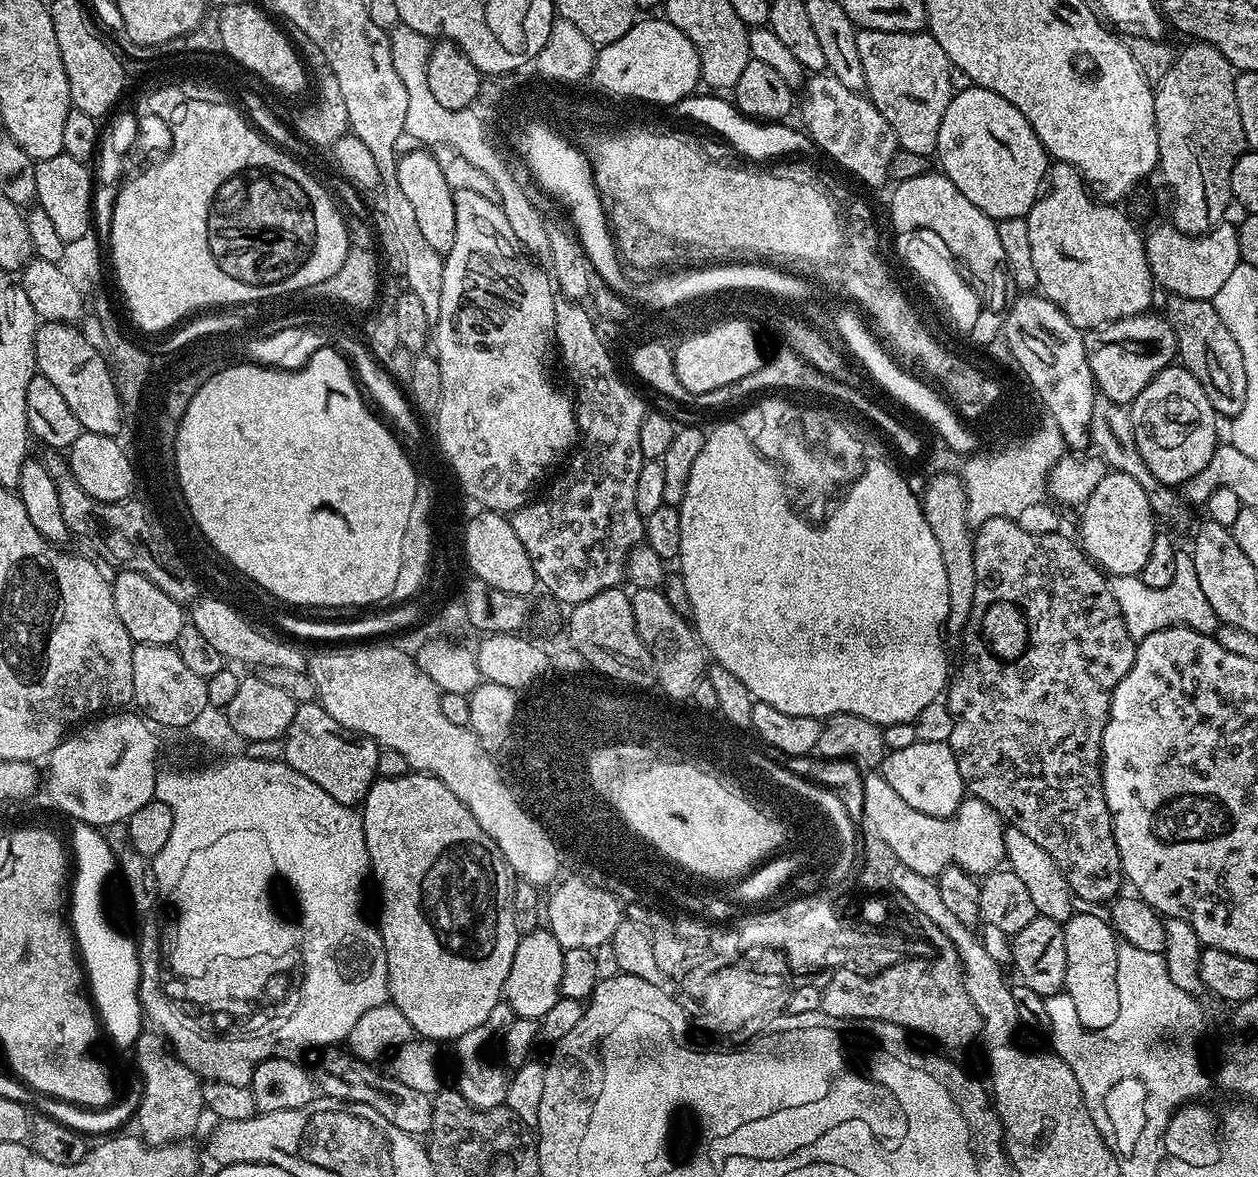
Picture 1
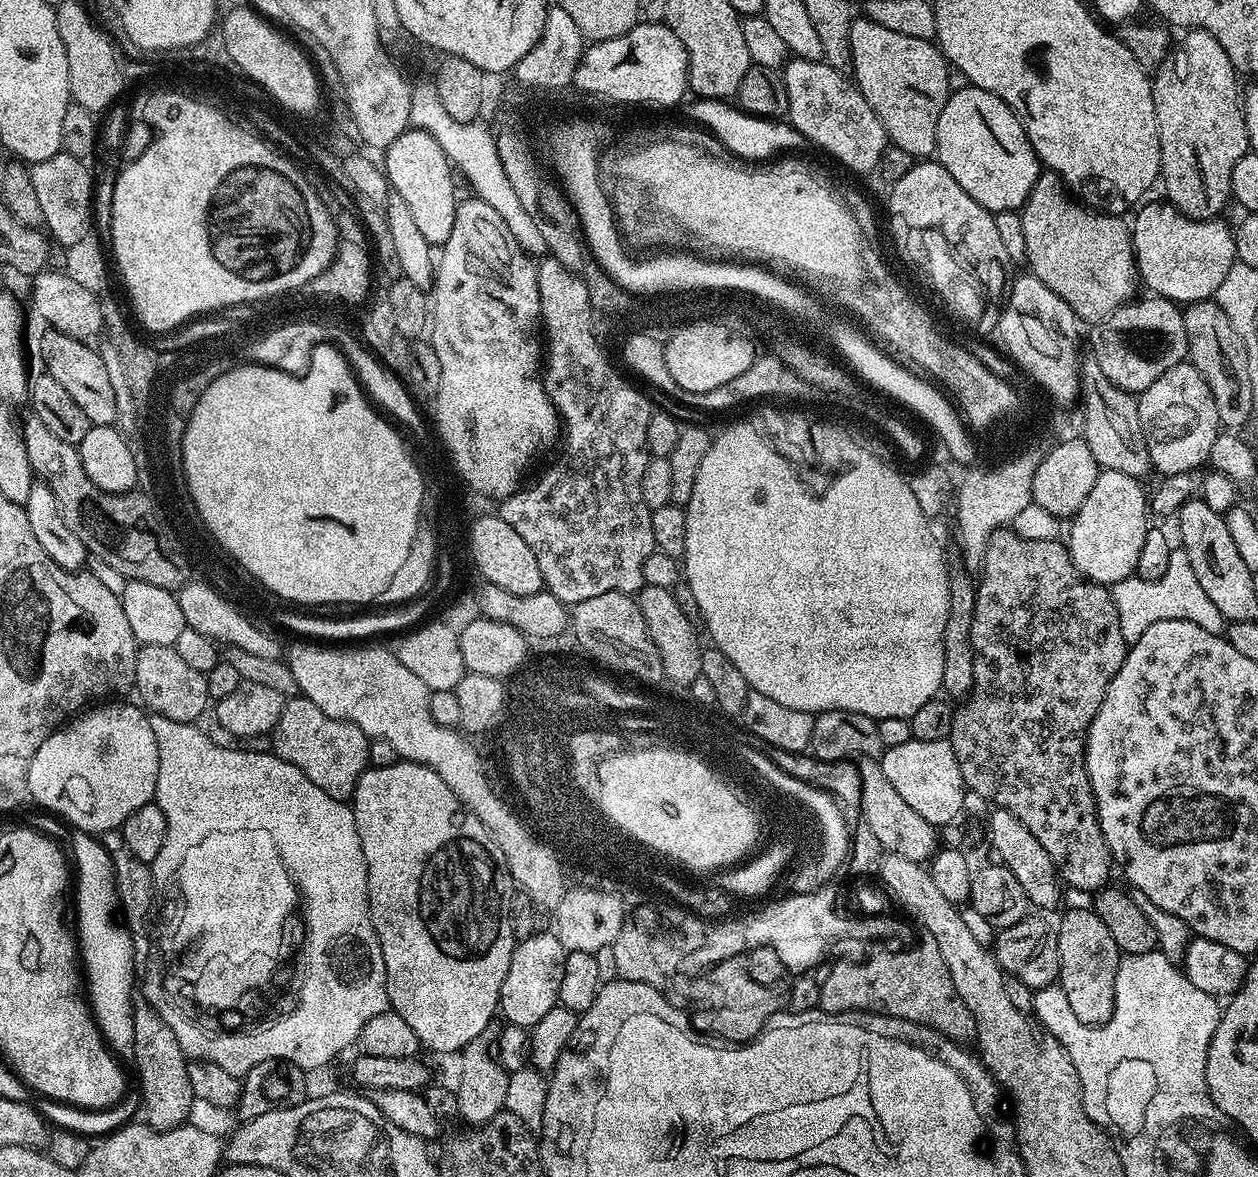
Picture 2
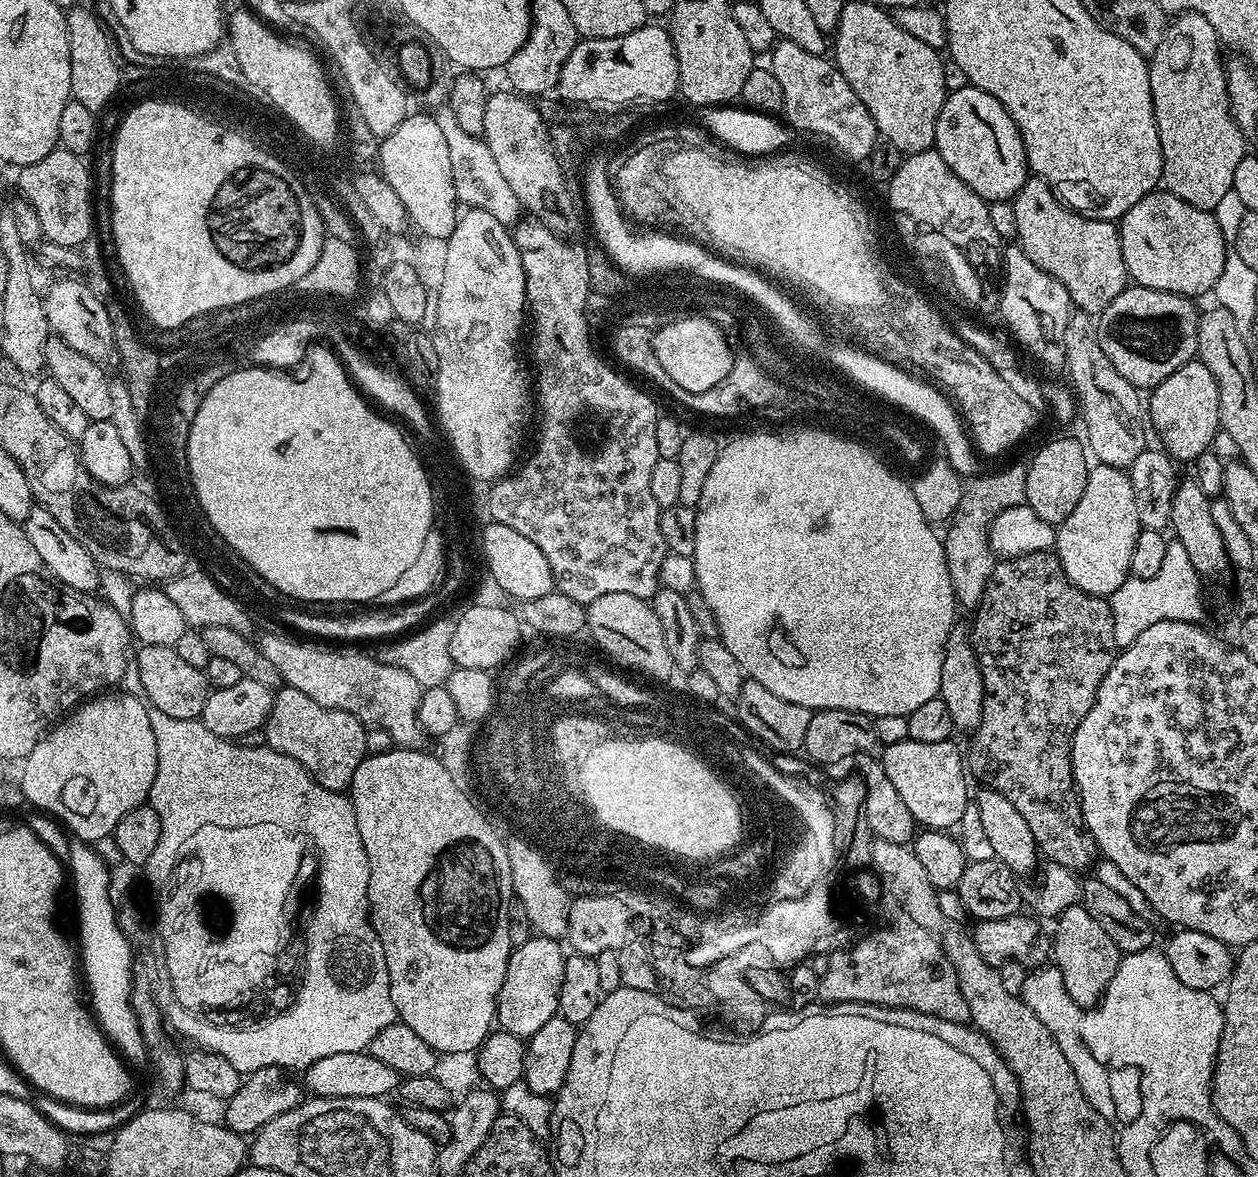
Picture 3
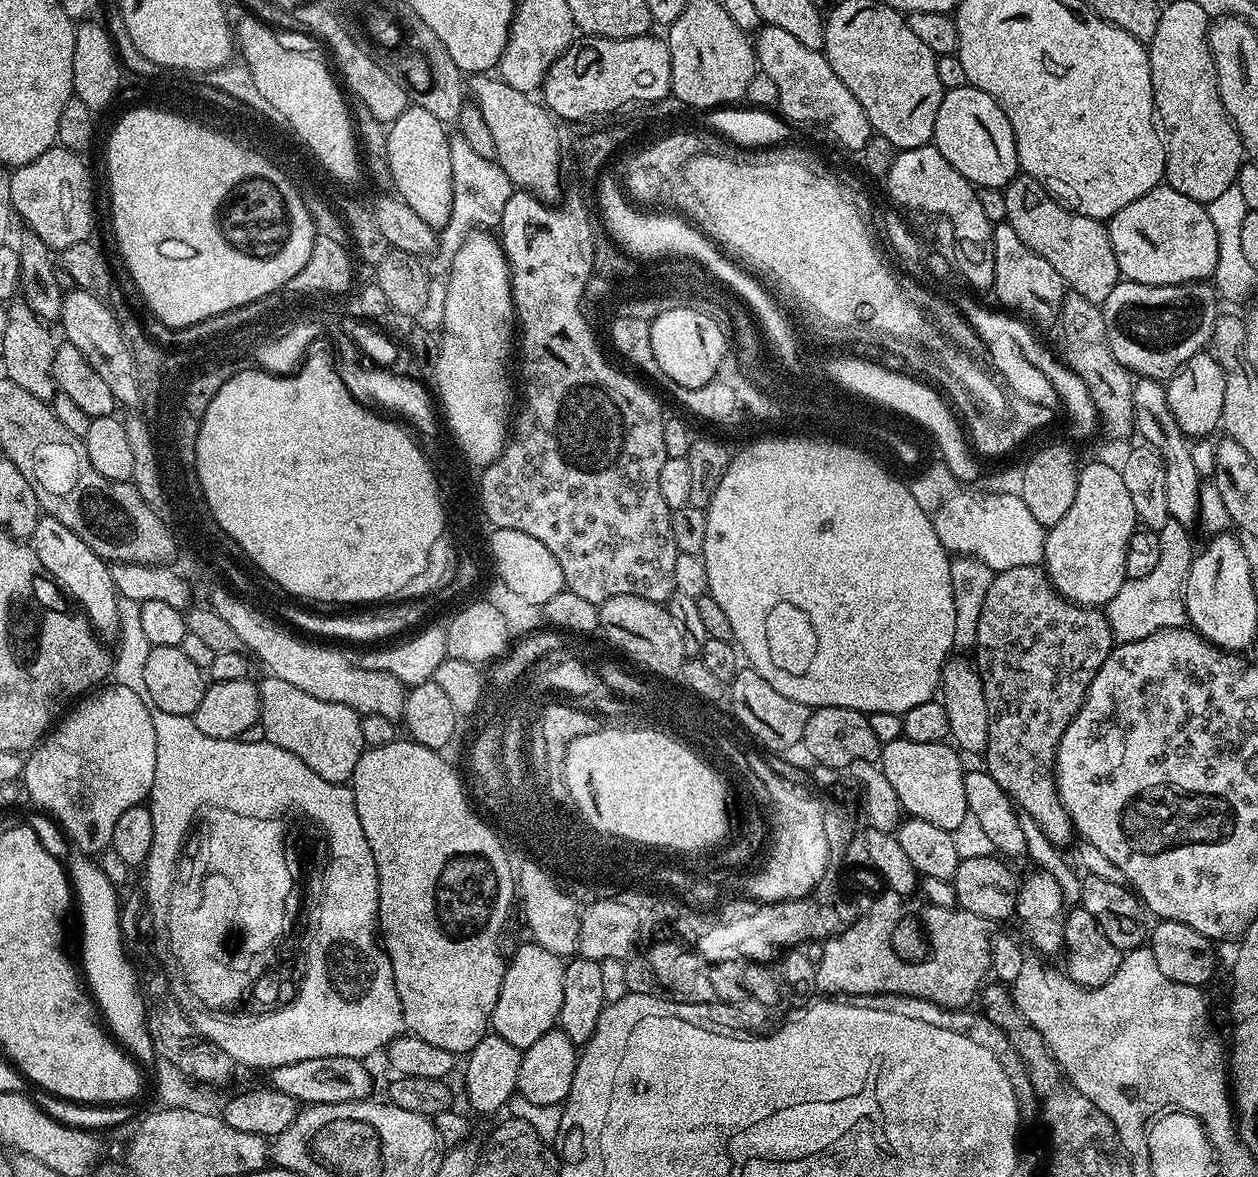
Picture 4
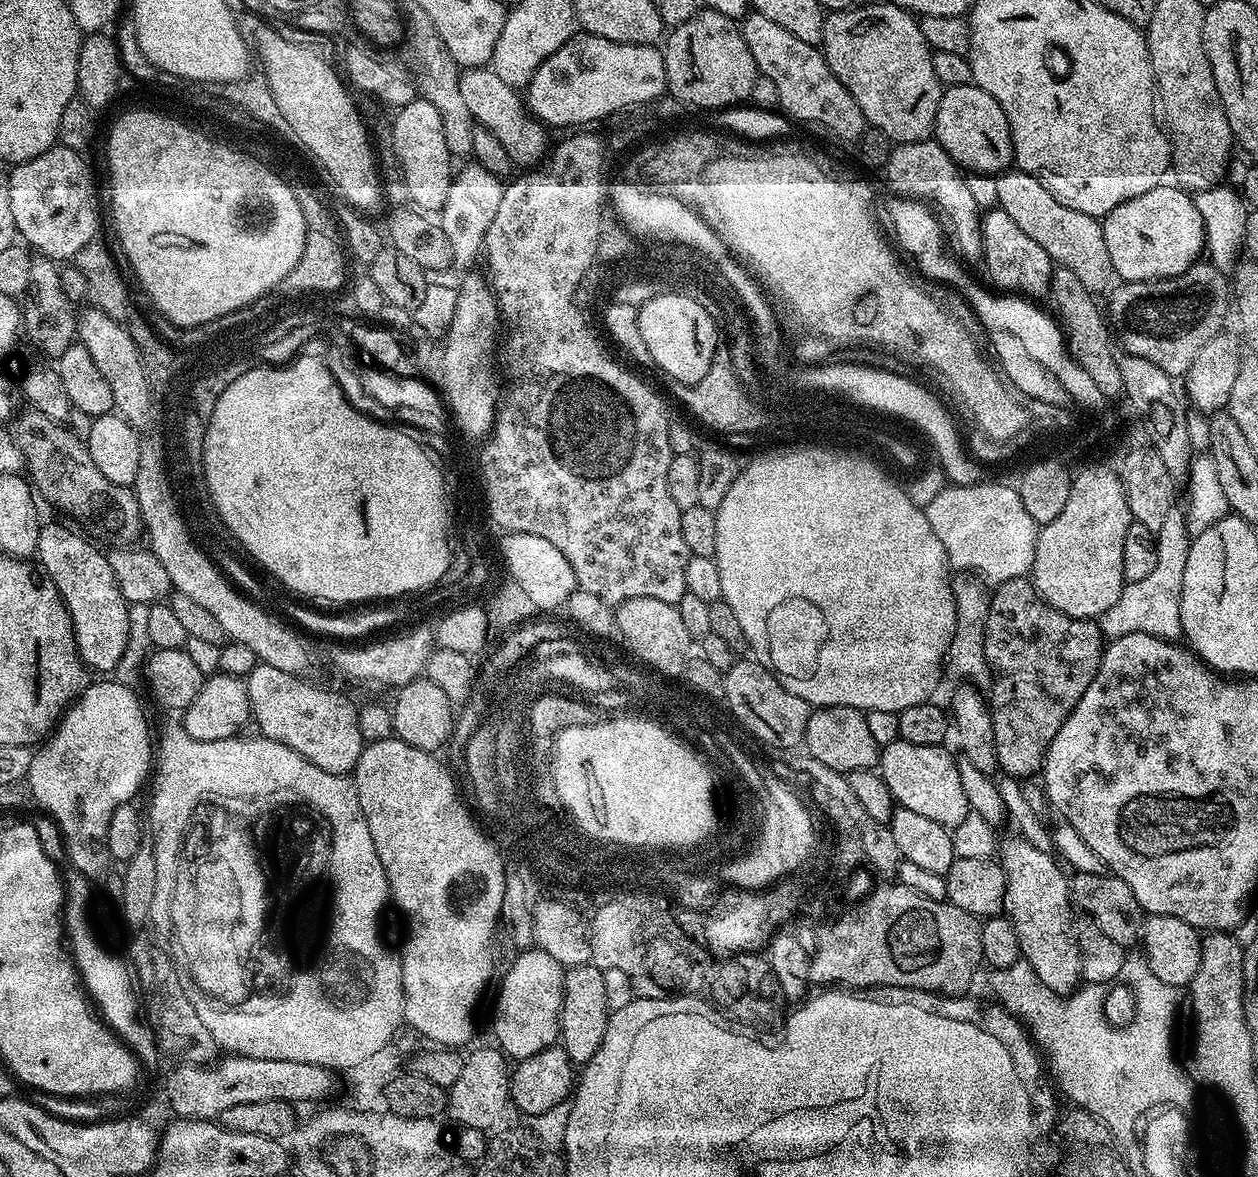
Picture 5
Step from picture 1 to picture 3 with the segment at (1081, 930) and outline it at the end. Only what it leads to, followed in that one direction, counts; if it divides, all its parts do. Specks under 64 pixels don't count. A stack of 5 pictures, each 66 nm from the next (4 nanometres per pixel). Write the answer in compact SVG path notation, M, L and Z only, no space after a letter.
M1083 903L1069 904L1068 909L1055 918L1054 925L1056 932L1051 933L1051 959L1054 966L1061 972L1062 982L1074 1002L1084 1009L1095 1009L1118 970L1122 954L1108 937L1106 930L1102 930L1102 926L1098 926L1098 922L1090 918Z

